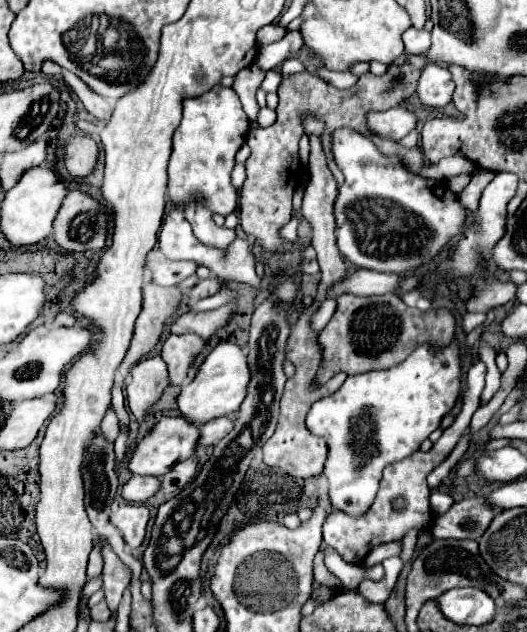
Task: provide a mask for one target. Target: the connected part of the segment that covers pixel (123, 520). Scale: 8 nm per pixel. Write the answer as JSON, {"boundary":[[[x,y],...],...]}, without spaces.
{"boundary":[[[122,503],[110,517],[112,525],[116,525],[122,531],[124,541],[132,549],[140,547],[140,543],[144,541],[148,519],[148,507],[142,503]]]}

